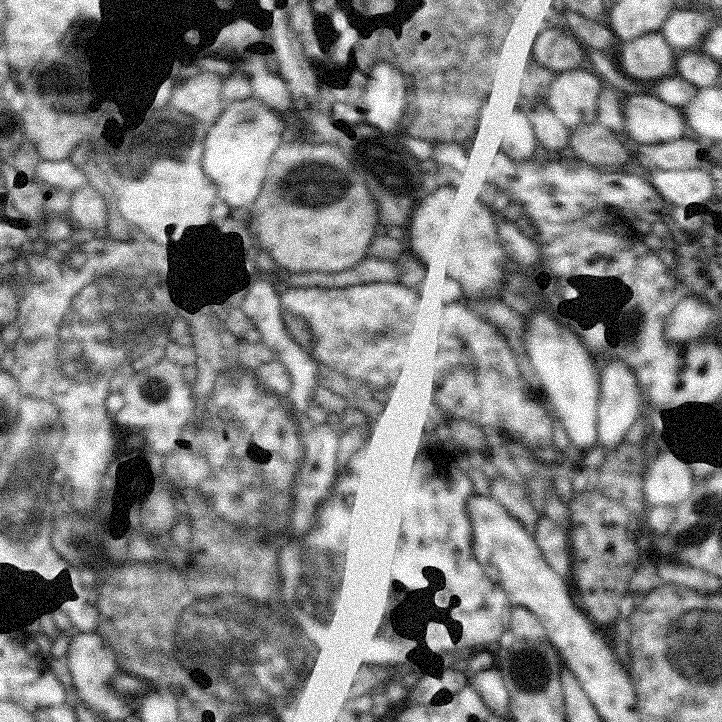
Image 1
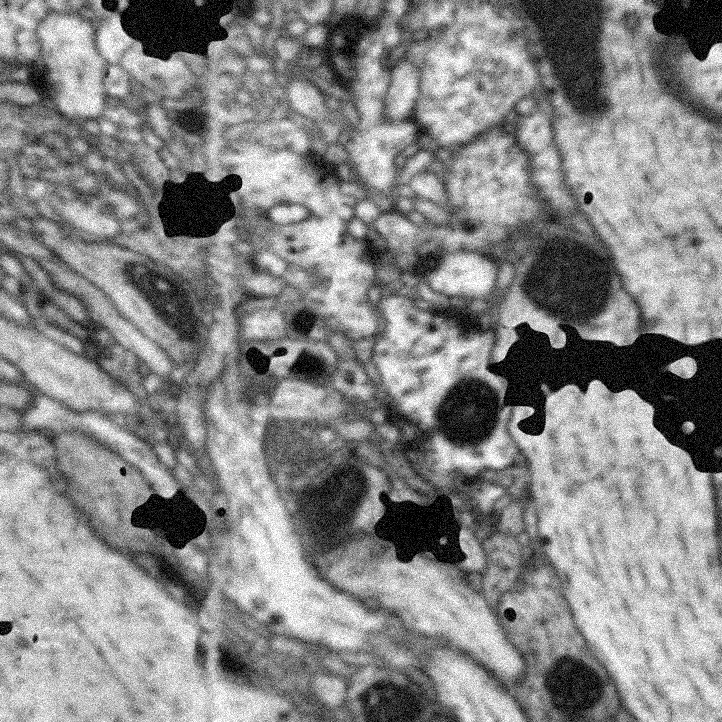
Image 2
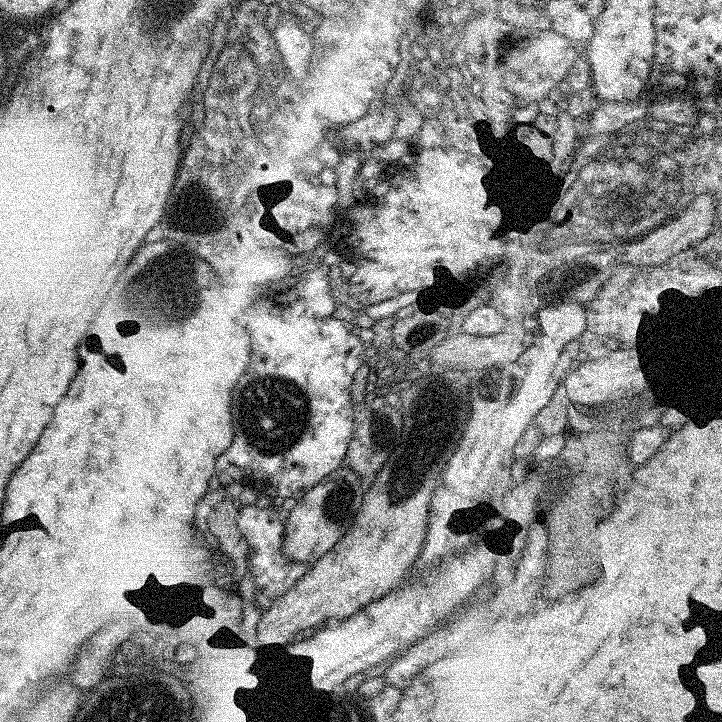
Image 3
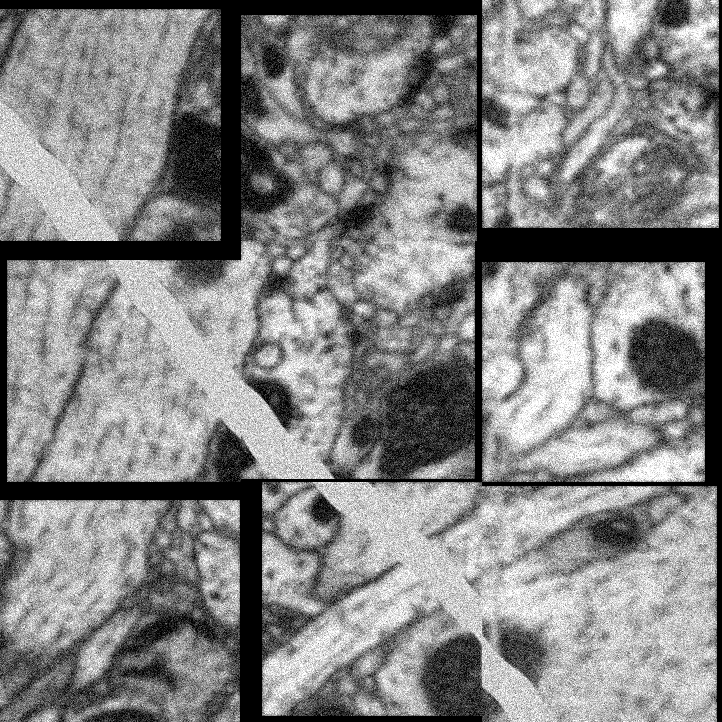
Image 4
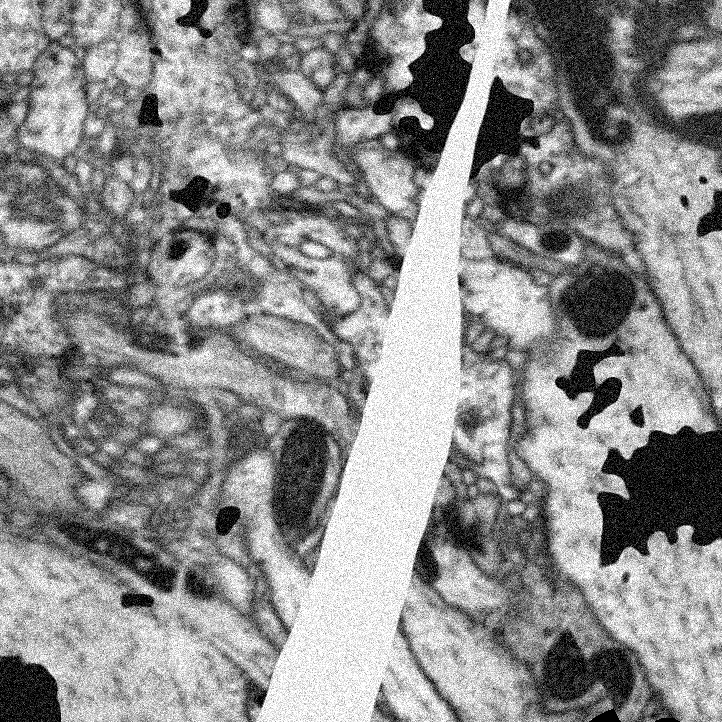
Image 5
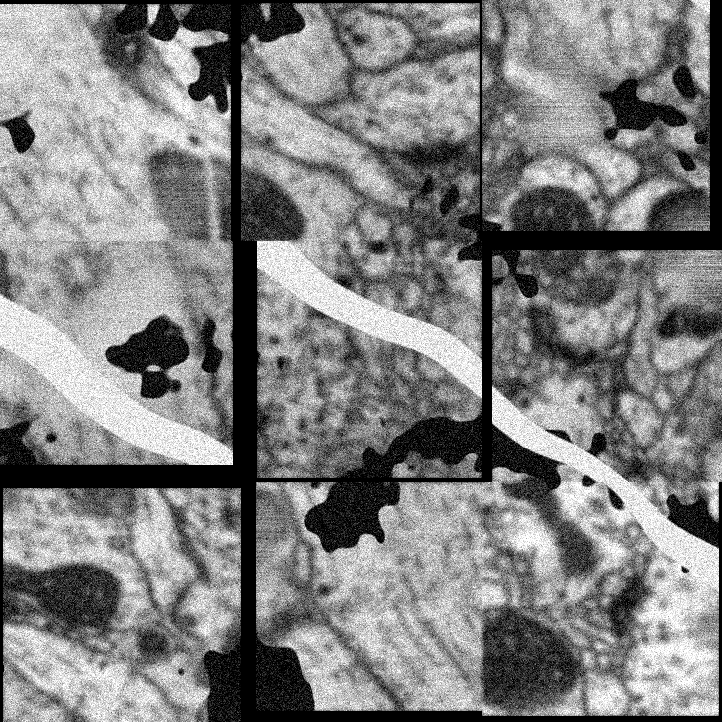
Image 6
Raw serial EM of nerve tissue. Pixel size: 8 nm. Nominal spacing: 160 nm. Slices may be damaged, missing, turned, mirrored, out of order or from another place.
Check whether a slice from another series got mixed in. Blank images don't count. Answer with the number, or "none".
1

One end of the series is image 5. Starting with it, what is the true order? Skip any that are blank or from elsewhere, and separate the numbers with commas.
5, 2, 3, 4, 6

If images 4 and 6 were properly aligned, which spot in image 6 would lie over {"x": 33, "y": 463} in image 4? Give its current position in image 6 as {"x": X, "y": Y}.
{"x": 228, "y": 412}

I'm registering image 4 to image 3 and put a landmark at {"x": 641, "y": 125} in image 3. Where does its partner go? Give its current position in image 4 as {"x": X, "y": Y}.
{"x": 659, "y": 111}

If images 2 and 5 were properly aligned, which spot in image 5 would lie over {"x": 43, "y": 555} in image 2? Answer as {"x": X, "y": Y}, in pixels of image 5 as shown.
{"x": 5, "y": 546}

